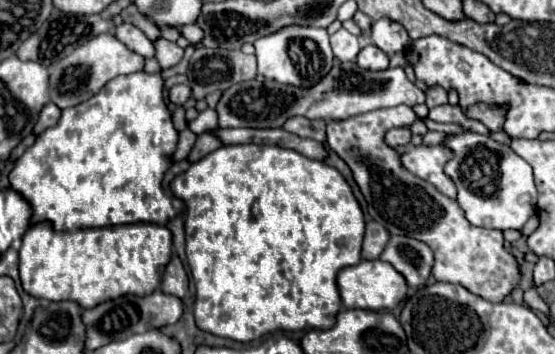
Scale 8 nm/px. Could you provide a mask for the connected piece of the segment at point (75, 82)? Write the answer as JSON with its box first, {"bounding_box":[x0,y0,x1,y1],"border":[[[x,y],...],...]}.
{"bounding_box":[49,34,145,110],"border":[[[113,34],[95,36],[93,40],[81,44],[69,56],[61,58],[57,64],[51,66],[51,76],[49,76],[51,102],[57,104],[61,110],[77,106],[77,104],[89,100],[89,96],[97,94],[115,76],[139,72],[139,70],[143,70],[143,66],[145,66],[145,58],[137,56],[137,52],[125,48],[125,44],[121,44]]]}

